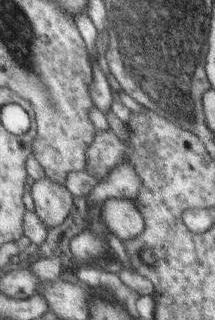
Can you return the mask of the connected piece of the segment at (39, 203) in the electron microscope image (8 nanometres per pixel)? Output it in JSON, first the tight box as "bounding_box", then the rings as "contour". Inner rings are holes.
{"bounding_box":[29,178,72,229],"contour":[[[41,178],[29,184],[35,215],[46,225],[47,229],[60,225],[65,219],[71,205],[72,196],[64,184]]]}

